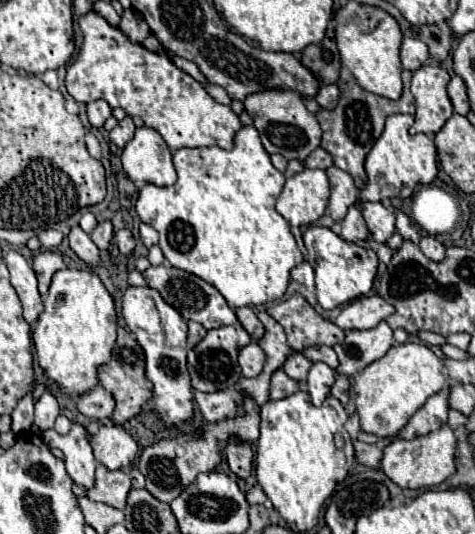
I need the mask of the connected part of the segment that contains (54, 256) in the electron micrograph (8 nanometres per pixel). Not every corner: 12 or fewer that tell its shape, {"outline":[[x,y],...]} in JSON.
{"outline":[[40,251],[34,257],[38,291],[48,293],[52,275],[64,269],[56,251]]}

